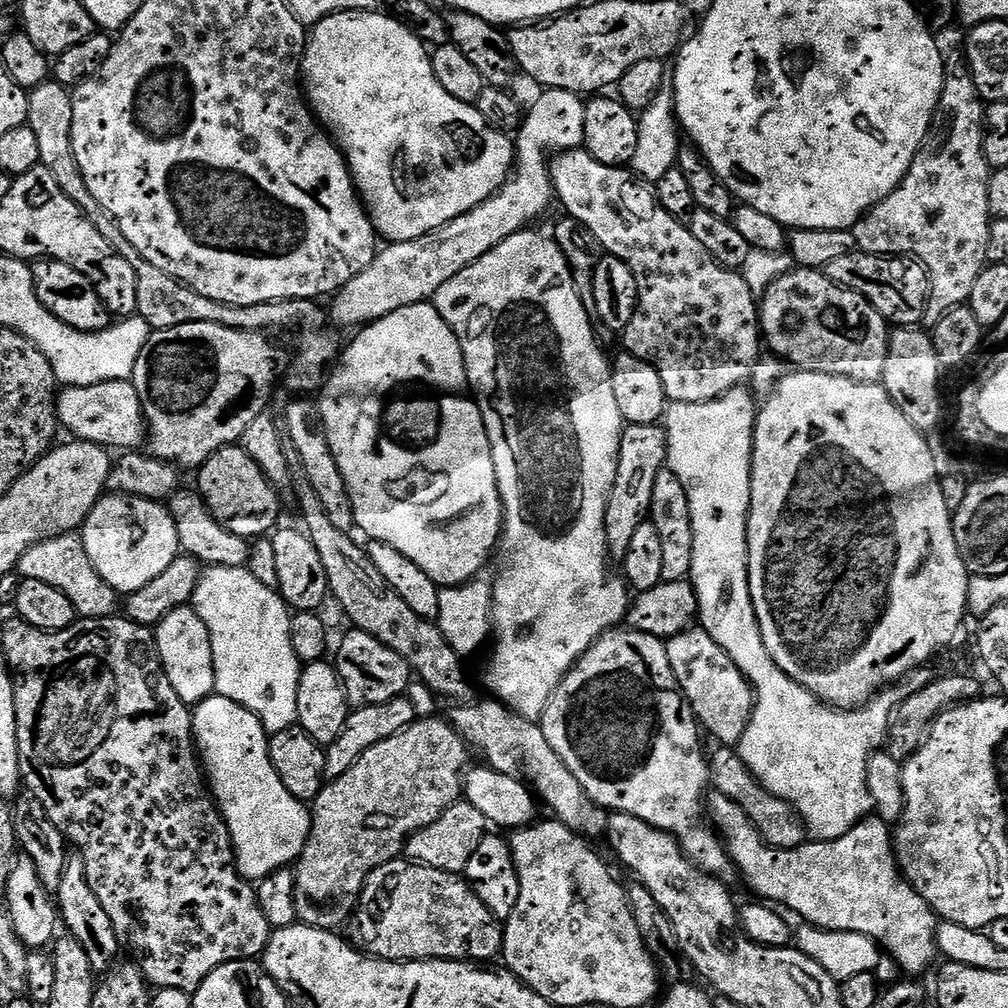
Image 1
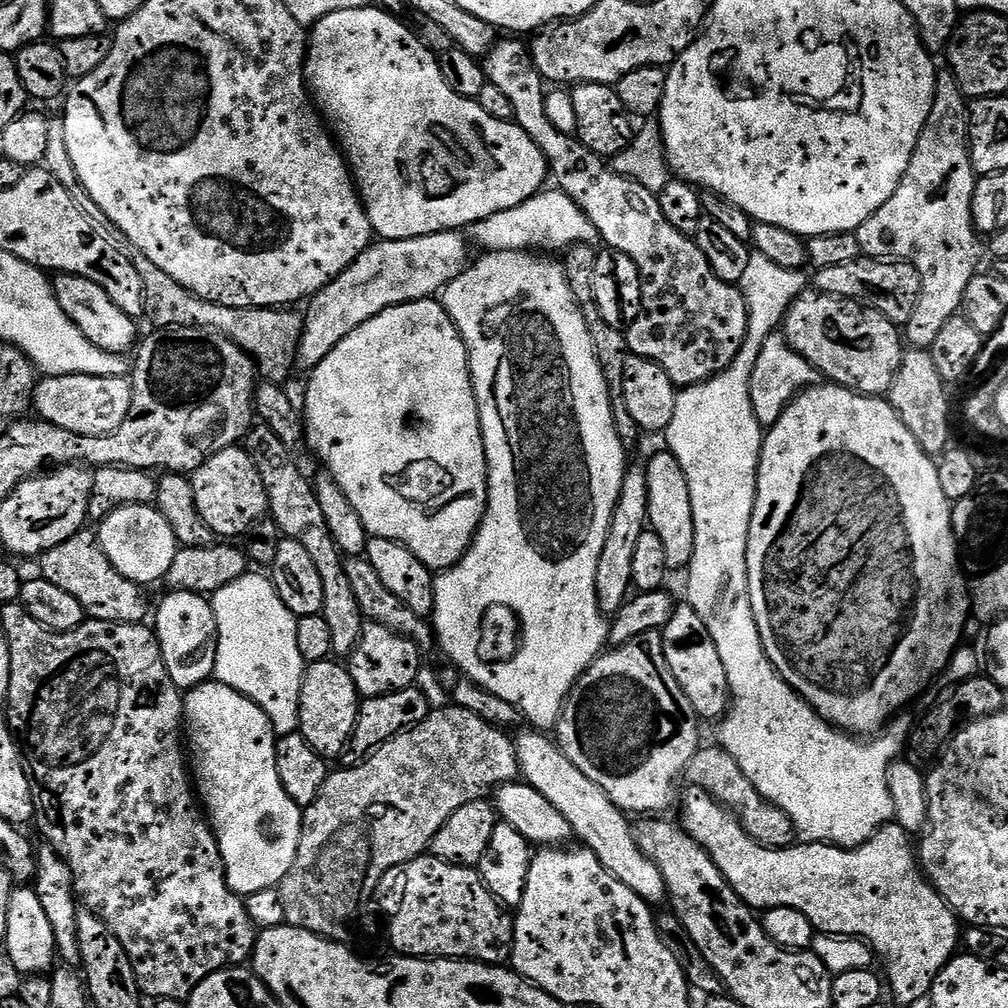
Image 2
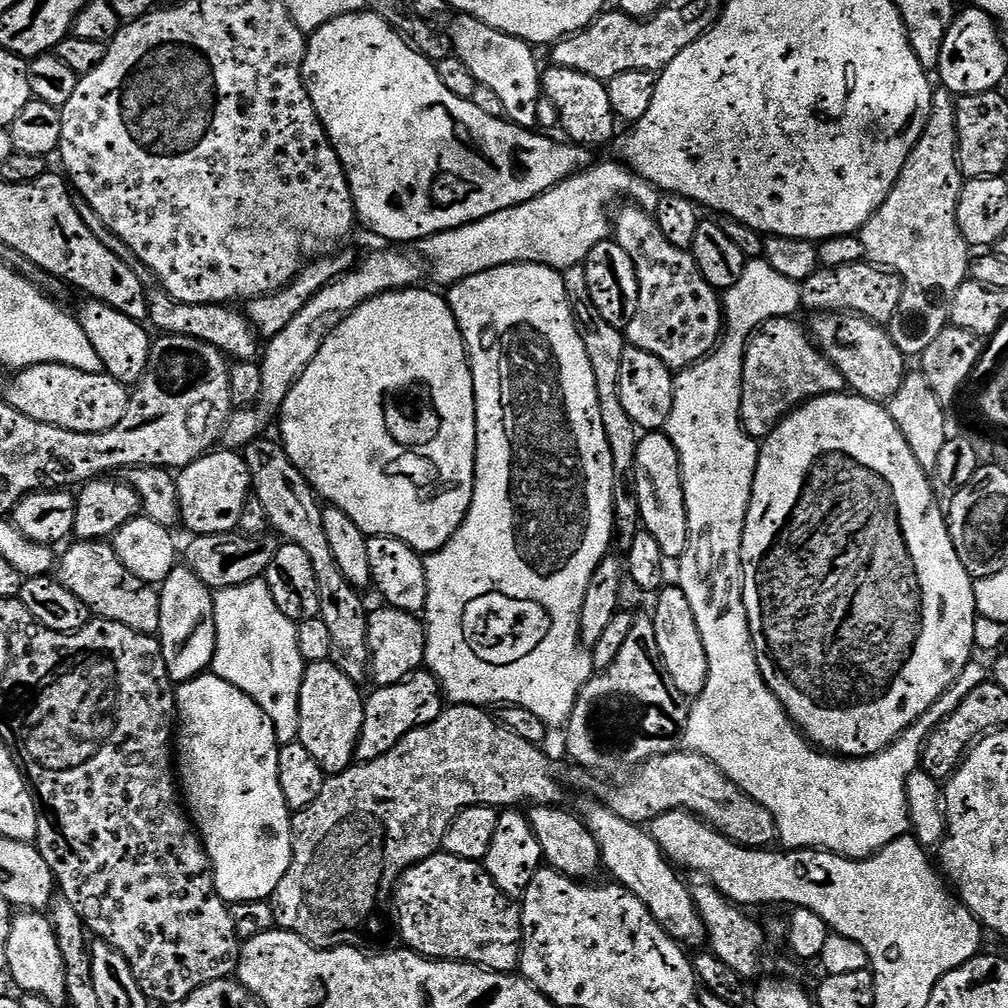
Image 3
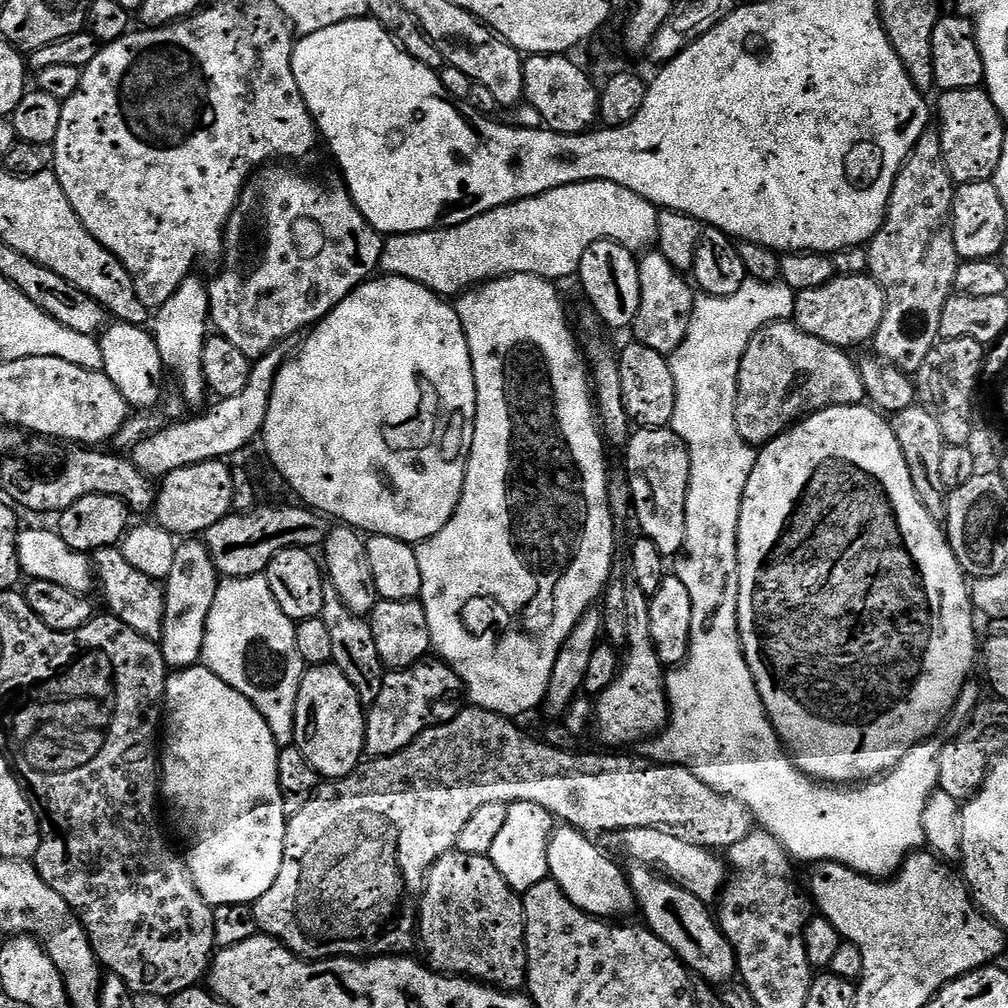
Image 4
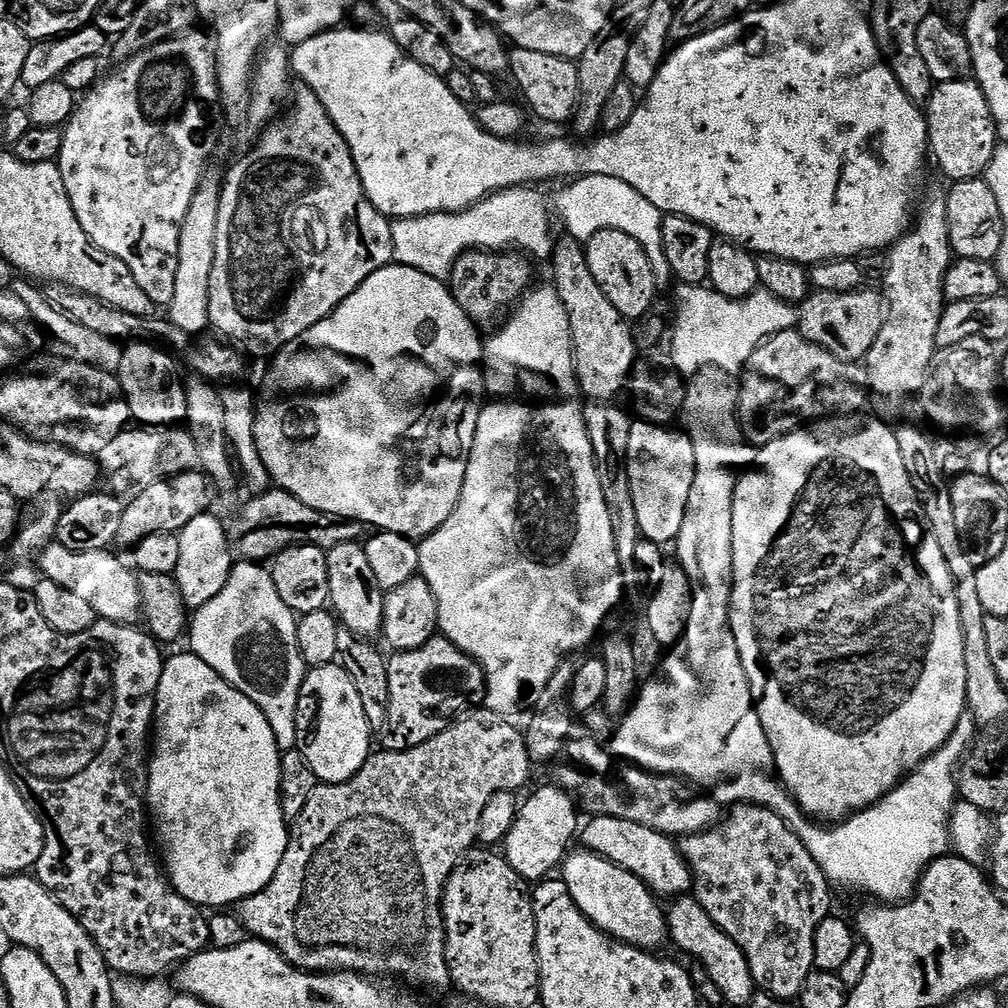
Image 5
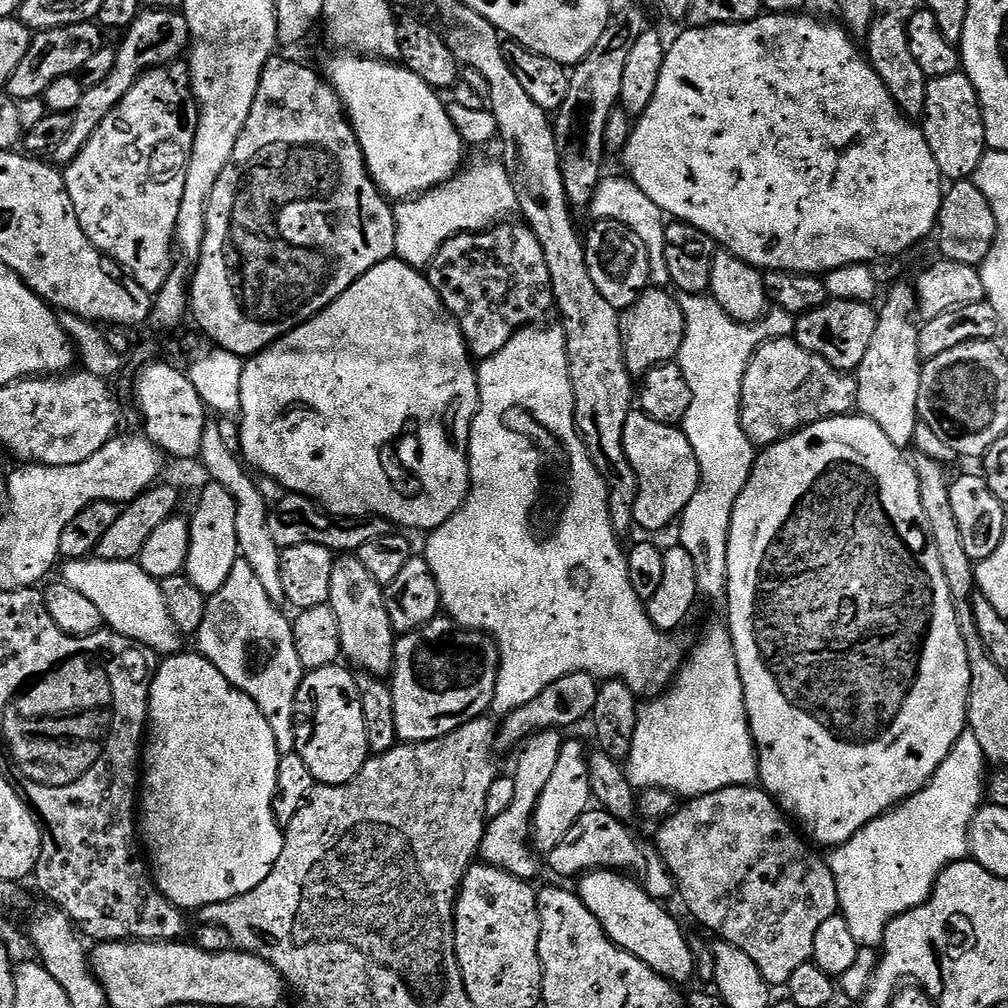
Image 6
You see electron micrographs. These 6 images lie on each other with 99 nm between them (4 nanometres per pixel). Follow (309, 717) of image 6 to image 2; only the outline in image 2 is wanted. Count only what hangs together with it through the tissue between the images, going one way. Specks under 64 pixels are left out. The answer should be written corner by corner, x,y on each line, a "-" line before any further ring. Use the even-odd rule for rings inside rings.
329,658
309,664
305,667
302,678
298,731
306,738
306,742
310,742
310,746
318,755
329,762
335,761
335,756
336,759
343,757
352,739
361,703
362,697
356,691
354,678
343,663

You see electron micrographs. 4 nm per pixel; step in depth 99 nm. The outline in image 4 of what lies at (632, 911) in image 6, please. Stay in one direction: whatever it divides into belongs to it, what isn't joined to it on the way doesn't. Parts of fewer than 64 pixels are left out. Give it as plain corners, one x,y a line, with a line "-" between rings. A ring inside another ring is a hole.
560,826
552,833
550,866
548,874
564,892
568,900
574,902
583,912
597,918
624,918
628,911
637,907
636,895
628,885
628,877
623,867
619,868
598,845
591,835
576,828

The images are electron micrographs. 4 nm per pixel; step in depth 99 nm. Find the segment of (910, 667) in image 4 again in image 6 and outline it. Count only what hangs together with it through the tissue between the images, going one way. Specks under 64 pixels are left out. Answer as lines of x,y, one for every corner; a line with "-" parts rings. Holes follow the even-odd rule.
849,414
847,416
831,416
829,420
819,420
806,428
793,432
784,440
776,444
767,445
757,455
756,463
752,466
752,473
742,490
742,494
736,499
736,505
732,511
732,525
728,531
728,594
726,605
728,604
728,620
726,627
732,636
732,645
736,655
736,665
742,678
744,687
744,705
748,715
748,728
752,732
752,738
756,741
756,754
760,762
759,783
765,792
780,805
780,808
798,825
799,831
813,845
824,850
839,848
858,830
865,828
872,820
883,816
885,812
891,812
901,802
910,799
918,790
922,790
928,785
928,780
942,766
942,762
950,754
950,750
958,742
958,738
966,731
968,723
968,691
970,690
970,662
966,654
966,642
960,633
960,627
956,621
956,611
952,605
952,591
950,586
946,586
946,574
942,574
942,558
938,558
938,546
934,542
932,532
926,524
926,510
922,510
922,498
918,494
918,478
916,469
904,457
905,453
886,434
882,434
882,426
870,422
870,418
859,414

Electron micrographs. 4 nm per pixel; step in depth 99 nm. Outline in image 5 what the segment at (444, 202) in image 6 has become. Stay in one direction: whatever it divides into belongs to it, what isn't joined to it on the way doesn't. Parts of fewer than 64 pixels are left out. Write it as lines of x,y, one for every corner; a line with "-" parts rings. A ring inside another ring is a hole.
532,186
508,188
505,192
494,192
486,199
479,200
465,212
435,212
429,216
392,220
395,263
447,281
452,275
454,262
463,252
483,250
503,253
505,250
515,250
547,261
554,247
554,235
552,224
548,221
548,204
536,192
539,191

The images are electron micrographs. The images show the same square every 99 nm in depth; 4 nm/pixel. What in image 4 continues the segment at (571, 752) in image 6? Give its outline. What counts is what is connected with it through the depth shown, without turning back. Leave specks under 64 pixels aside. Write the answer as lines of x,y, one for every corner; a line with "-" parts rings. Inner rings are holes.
534,802
508,805
506,823
498,834
494,846
490,846
488,856
498,866
498,872
515,892
521,894
528,892
538,882
549,879
548,867
550,858
550,842
554,831
554,818
550,810
538,806

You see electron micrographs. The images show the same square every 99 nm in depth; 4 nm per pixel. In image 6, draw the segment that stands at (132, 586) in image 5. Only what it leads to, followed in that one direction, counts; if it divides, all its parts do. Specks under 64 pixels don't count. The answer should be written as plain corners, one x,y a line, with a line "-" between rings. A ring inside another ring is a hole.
85,558
69,560
63,566
63,583
78,590
78,594
86,594
86,598
90,598
94,606
98,606
98,614
102,614
105,625
111,631
144,644
150,651
164,658
175,656
181,651
182,637
174,626
174,618
170,618
160,581
146,574
139,563
131,560
110,562
99,558

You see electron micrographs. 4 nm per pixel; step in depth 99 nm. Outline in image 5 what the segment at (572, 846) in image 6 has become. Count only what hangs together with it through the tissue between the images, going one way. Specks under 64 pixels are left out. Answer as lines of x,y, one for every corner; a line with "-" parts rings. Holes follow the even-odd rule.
593,816
587,821
589,824
583,825
579,833
578,840
587,851
597,852
600,856
605,856
610,862
622,866
634,878
638,878
657,897
679,898
693,891
692,871
688,869
688,864
684,861
677,841
670,836
663,836
658,830
650,830
650,826
638,826
638,822
626,822
626,818
610,818
609,816

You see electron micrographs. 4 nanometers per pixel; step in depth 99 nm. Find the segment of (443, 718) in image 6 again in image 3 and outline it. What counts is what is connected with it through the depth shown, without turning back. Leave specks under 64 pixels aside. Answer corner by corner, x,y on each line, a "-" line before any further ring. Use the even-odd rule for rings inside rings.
427,670
415,672
414,675
407,676
405,680
398,682
394,686
376,688
373,693
372,697
369,695
367,699
365,699
362,734
356,743
356,760
362,764
374,762
374,758
382,758
382,754
386,754
390,751
403,736
410,734
410,730
421,728
437,720
446,707
446,697
440,687
440,683
437,682
436,677

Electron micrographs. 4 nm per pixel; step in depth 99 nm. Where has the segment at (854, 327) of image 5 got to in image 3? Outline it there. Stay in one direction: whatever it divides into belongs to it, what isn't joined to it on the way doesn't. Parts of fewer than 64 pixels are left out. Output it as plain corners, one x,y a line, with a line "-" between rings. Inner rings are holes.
861,262
841,268
821,267
819,272
806,278
800,285
800,302
812,314
850,312
864,316
881,326
891,325
900,311
904,282
891,270
885,270
871,262

